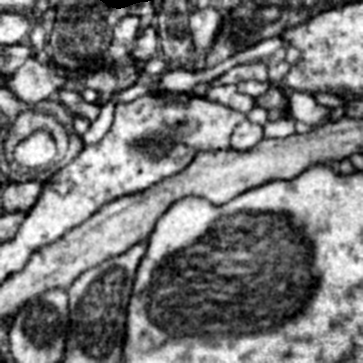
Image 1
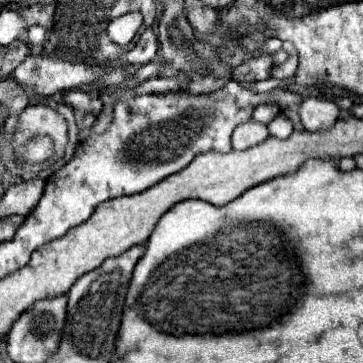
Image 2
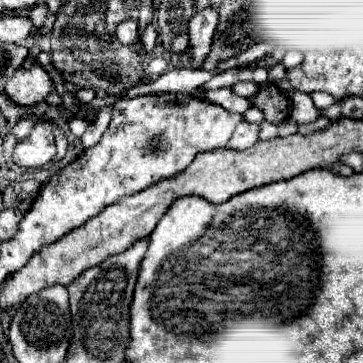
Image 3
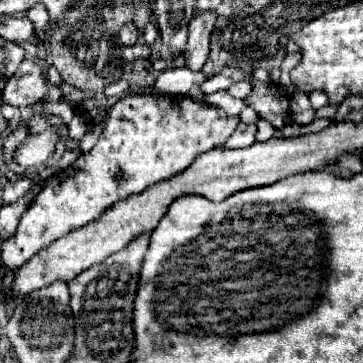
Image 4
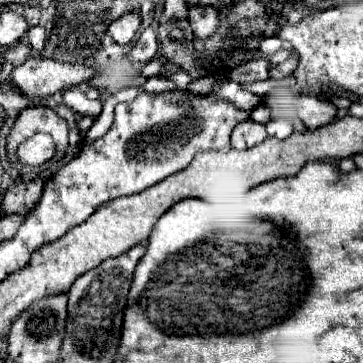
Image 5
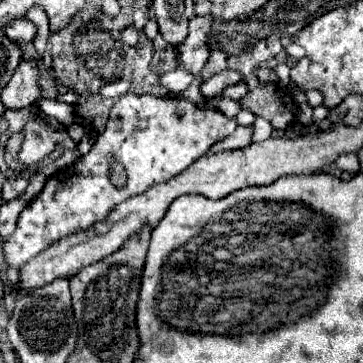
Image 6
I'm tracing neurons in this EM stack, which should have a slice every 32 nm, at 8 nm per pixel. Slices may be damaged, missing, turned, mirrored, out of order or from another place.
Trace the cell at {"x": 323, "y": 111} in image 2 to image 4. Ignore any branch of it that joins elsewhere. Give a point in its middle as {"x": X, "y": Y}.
{"x": 303, "y": 113}

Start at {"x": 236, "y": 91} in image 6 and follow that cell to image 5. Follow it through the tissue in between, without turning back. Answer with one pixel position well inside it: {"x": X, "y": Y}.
{"x": 353, "y": 47}

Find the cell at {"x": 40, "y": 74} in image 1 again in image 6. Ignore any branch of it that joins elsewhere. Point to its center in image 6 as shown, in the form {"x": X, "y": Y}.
{"x": 24, "y": 91}

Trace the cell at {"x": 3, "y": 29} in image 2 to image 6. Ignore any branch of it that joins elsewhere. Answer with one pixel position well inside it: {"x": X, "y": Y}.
{"x": 20, "y": 29}

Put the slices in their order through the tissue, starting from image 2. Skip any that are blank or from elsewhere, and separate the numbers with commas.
2, 5, 1, 3, 4, 6

